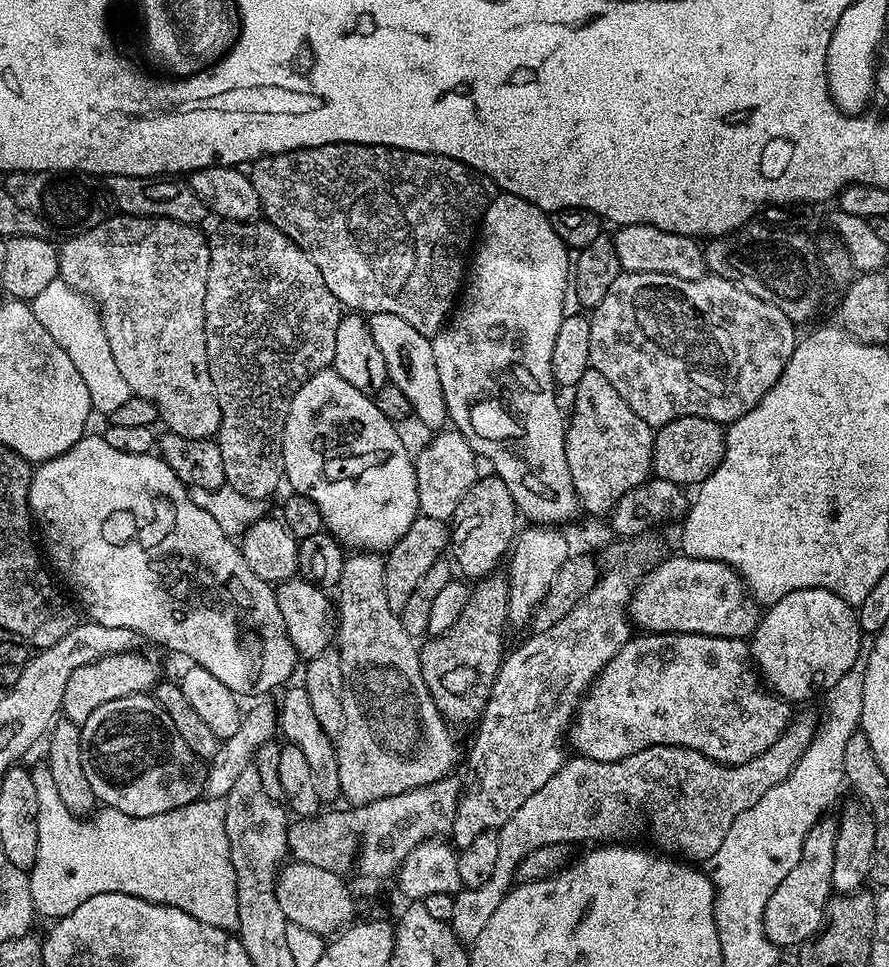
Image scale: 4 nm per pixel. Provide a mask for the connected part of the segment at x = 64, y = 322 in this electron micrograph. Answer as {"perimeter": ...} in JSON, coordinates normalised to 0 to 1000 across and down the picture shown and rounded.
{"perimeter":[[[64,287],[43,304],[35,312],[36,324],[47,337],[52,337],[52,345],[61,350],[79,366],[79,374],[88,378],[88,387],[97,395],[97,403],[103,408],[103,420],[109,427],[125,428],[150,410],[146,399],[142,399],[142,391],[133,384],[128,374],[128,366],[124,366],[124,354],[119,354],[119,341],[115,337],[112,320],[103,313],[93,302],[83,300],[73,290]]]}

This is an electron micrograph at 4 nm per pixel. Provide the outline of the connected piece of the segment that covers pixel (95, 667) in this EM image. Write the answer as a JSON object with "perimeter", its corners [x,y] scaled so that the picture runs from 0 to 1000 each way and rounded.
{"perimeter":[[[157,672],[130,674],[105,687],[88,689],[88,693],[79,697],[79,705],[74,705],[74,718],[70,718],[71,741],[92,750],[97,743],[101,743],[101,738],[106,738],[106,734],[110,734],[110,730],[115,730],[115,726],[128,726],[128,722],[170,717],[182,696],[179,689],[173,684],[165,683],[160,675]]]}

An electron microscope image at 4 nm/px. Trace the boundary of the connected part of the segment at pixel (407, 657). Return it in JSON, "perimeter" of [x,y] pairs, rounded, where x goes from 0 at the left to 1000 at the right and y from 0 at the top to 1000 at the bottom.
{"perimeter":[[[413,569],[388,574],[385,598],[377,613],[379,616],[376,616],[376,629],[380,634],[376,662],[387,698],[387,754],[380,762],[378,783],[382,818],[396,834],[415,831],[498,807],[510,797],[517,782],[517,774],[508,762],[510,754],[501,737],[499,740],[495,737],[492,721],[477,704],[469,663],[457,656],[457,647],[452,647],[448,634],[439,631],[432,605],[432,580],[429,572]]]}

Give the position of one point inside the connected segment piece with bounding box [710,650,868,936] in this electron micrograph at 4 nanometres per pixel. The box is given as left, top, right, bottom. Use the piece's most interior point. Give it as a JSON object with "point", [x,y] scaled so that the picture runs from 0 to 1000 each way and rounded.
{"point":[862,871]}

